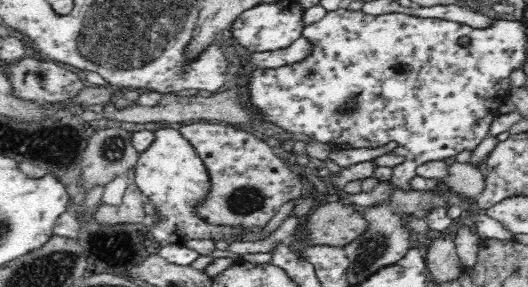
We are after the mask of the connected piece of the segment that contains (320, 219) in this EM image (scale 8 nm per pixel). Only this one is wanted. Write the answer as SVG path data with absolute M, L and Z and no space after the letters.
M344 200L338 203L321 204L314 208L312 214L309 214L306 220L306 230L304 237L307 240L302 245L334 245L337 247L345 247L353 240L359 239L361 234L367 232L368 222L363 214L357 212L351 204Z

